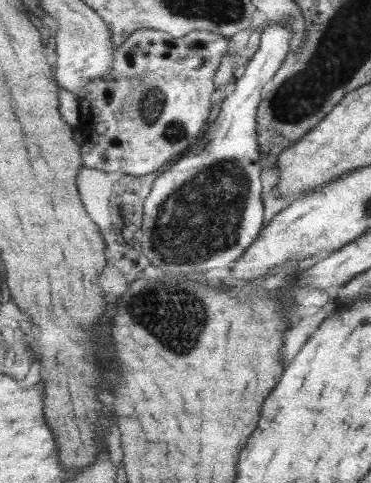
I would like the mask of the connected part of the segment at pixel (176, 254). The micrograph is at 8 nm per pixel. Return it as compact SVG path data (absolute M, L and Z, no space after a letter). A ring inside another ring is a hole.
M272 23L265 24L260 28L259 46L252 58L246 64L245 70L242 72L240 78L234 80L230 84L230 90L221 99L221 105L219 106L219 112L212 123L208 123L197 141L190 147L188 147L180 158L168 163L163 172L157 176L151 183L151 188L146 198L143 200L141 209L141 225L139 228L138 241L141 248L141 254L146 257L146 260L152 266L160 268L162 272L168 272L172 276L186 276L186 274L196 274L196 272L204 272L210 270L210 268L220 268L220 266L226 266L230 262L236 260L247 248L254 242L254 239L258 237L262 224L262 199L261 199L261 185L260 185L260 173L261 162L259 159L258 141L256 140L256 108L260 104L262 93L264 89L269 85L272 76L276 74L276 70L280 68L286 54L288 54L292 42L293 32L292 29L286 23Z

